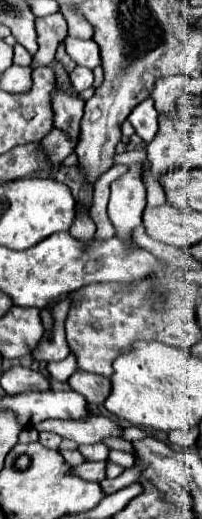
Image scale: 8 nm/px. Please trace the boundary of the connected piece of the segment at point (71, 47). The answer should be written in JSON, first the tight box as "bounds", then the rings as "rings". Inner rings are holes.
{"bounds":[63,35,101,69],"rings":[[[67,35],[63,39],[63,43],[65,43],[65,49],[67,49],[67,55],[75,63],[79,63],[83,67],[89,67],[89,69],[93,69],[93,67],[97,67],[101,63],[99,47],[97,47],[97,43],[93,39],[85,41],[85,39],[75,39],[75,37]]]}

